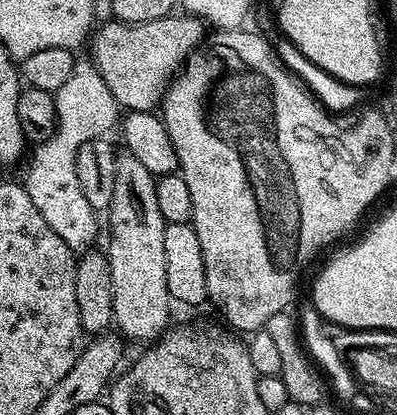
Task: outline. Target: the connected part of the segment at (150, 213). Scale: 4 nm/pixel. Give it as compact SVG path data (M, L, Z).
M123 153L116 164L116 189L112 191L112 204L108 211L108 217L110 217L110 250L108 249L108 257L110 259L110 271L112 272L112 296L114 297L112 300L112 308L114 309L113 325L123 339L129 340L131 338L134 342L146 342L142 344L150 344L161 338L171 325L170 306L172 307L172 299L168 292L168 276L164 272L164 232L168 224L164 220L164 216L160 216L160 208L156 204L155 181L155 175L150 174L148 168L144 168L144 164L140 164L140 160L136 160L136 156Z

